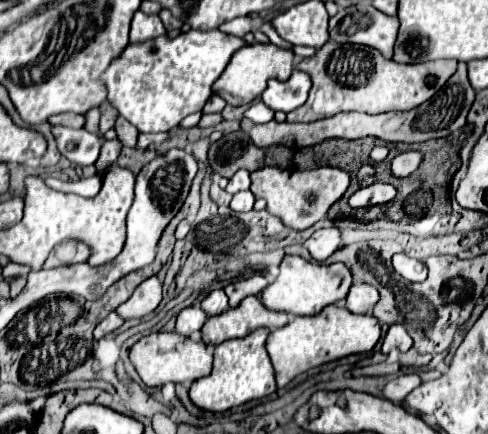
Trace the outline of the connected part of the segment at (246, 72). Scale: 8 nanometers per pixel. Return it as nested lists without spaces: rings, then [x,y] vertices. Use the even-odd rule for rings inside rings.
[[[250,44],[250,46],[240,48],[232,56],[232,60],[228,62],[228,68],[212,84],[212,92],[222,96],[232,106],[250,104],[254,98],[258,98],[264,92],[266,82],[270,78],[288,80],[292,70],[294,70],[294,54],[292,54],[292,50],[284,50],[284,48],[278,48],[274,44]]]

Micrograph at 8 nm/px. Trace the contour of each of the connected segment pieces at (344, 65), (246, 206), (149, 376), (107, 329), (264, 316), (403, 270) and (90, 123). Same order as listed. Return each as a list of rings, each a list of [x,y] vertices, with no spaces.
[[[326,42],[314,56],[304,58],[296,68],[304,70],[312,78],[312,90],[304,106],[288,112],[286,122],[314,122],[328,116],[334,116],[338,112],[364,112],[364,114],[380,114],[390,110],[412,110],[420,106],[424,100],[432,98],[436,90],[440,90],[446,80],[456,70],[456,60],[434,60],[434,62],[422,62],[422,64],[398,64],[394,60],[384,60],[380,52],[368,46],[360,44],[338,44],[338,42]]]
[[[250,190],[238,192],[238,194],[232,196],[232,202],[230,202],[232,210],[236,210],[236,212],[248,212],[248,210],[252,210],[252,206],[254,206],[254,196],[252,196]]]
[[[154,332],[140,338],[130,348],[130,362],[146,386],[162,386],[166,382],[194,382],[212,370],[212,352],[204,342],[194,342],[176,332]]]
[[[114,312],[110,314],[110,316],[106,316],[96,328],[94,328],[94,340],[100,340],[102,336],[106,336],[106,334],[110,334],[110,332],[114,332],[116,328],[120,328],[122,326],[122,320],[120,320],[120,316],[116,316]]]
[[[258,296],[244,298],[236,308],[228,308],[226,312],[210,318],[202,326],[202,340],[208,346],[218,346],[232,338],[244,338],[256,328],[280,328],[288,324],[286,312],[268,310]]]
[[[394,254],[392,268],[408,282],[422,282],[426,278],[426,266],[420,260],[410,258],[406,254]]]
[[[92,108],[88,114],[86,114],[86,130],[100,136],[100,130],[98,130],[98,118],[100,118],[100,110],[98,108]]]

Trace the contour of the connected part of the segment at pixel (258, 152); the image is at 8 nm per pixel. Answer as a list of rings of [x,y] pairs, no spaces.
[[[242,130],[224,134],[218,142],[210,146],[208,162],[212,170],[224,178],[232,178],[240,168],[254,172],[266,166],[266,150],[256,148],[248,142],[250,136]]]

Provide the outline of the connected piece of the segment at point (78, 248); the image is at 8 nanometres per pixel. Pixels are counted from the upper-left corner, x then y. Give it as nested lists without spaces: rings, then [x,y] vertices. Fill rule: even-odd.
[[[66,240],[62,244],[58,244],[50,256],[46,258],[42,268],[58,268],[64,264],[78,264],[78,262],[86,262],[90,256],[90,250],[86,244],[76,242],[76,240]]]

